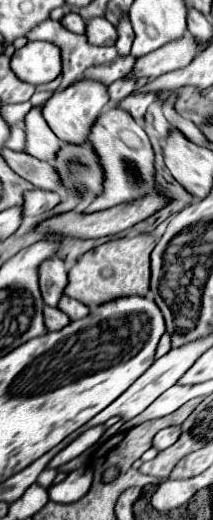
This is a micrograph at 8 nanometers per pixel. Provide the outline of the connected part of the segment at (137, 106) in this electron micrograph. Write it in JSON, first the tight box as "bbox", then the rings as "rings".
{"bbox":[120,91,158,117],"rings":[[[152,91],[152,93],[134,93],[134,95],[128,95],[126,99],[122,99],[120,107],[126,109],[132,117],[144,117],[148,105],[156,99],[158,99],[156,91]]]}

